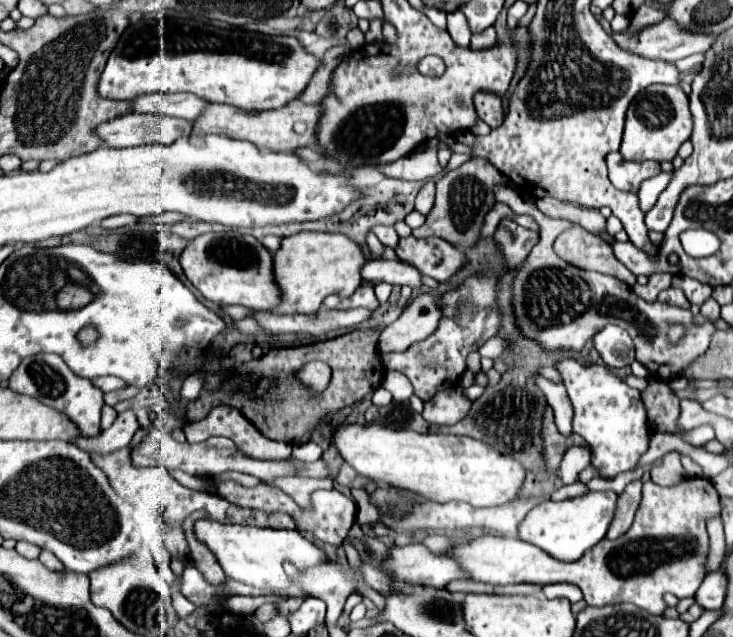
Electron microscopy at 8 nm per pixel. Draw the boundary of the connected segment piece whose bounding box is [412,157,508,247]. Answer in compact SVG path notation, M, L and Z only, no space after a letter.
M472 157L462 167L446 173L440 181L436 181L436 203L420 229L414 229L412 235L418 239L426 237L442 237L452 245L474 247L480 241L480 231L488 211L496 205L494 187L508 185L508 179L494 167L490 161Z

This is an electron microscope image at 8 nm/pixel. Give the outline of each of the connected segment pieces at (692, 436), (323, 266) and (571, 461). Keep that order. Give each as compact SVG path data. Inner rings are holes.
M702 425L702 427L696 427L690 433L686 433L686 441L690 445L704 445L704 443L708 443L712 439L714 439L712 425Z
M300 231L282 239L282 247L274 253L274 275L282 289L282 303L274 313L314 315L328 295L350 297L360 285L360 269L366 263L362 247L342 233Z
M570 445L570 449L566 449L562 463L560 463L560 477L562 481L568 483L576 483L578 481L578 473L590 463L590 449L586 445Z

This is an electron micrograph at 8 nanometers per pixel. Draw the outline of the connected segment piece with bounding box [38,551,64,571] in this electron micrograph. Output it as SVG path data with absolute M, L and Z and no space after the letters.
M42 551L38 559L40 559L48 569L52 569L52 571L62 571L62 569L64 569L64 565L62 565L50 551Z

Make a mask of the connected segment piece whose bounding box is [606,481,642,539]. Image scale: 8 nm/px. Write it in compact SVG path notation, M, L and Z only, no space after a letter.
M634 481L624 489L624 493L618 499L618 511L616 511L614 523L610 525L610 533L606 533L608 539L616 539L630 529L640 499L642 499L642 483Z

